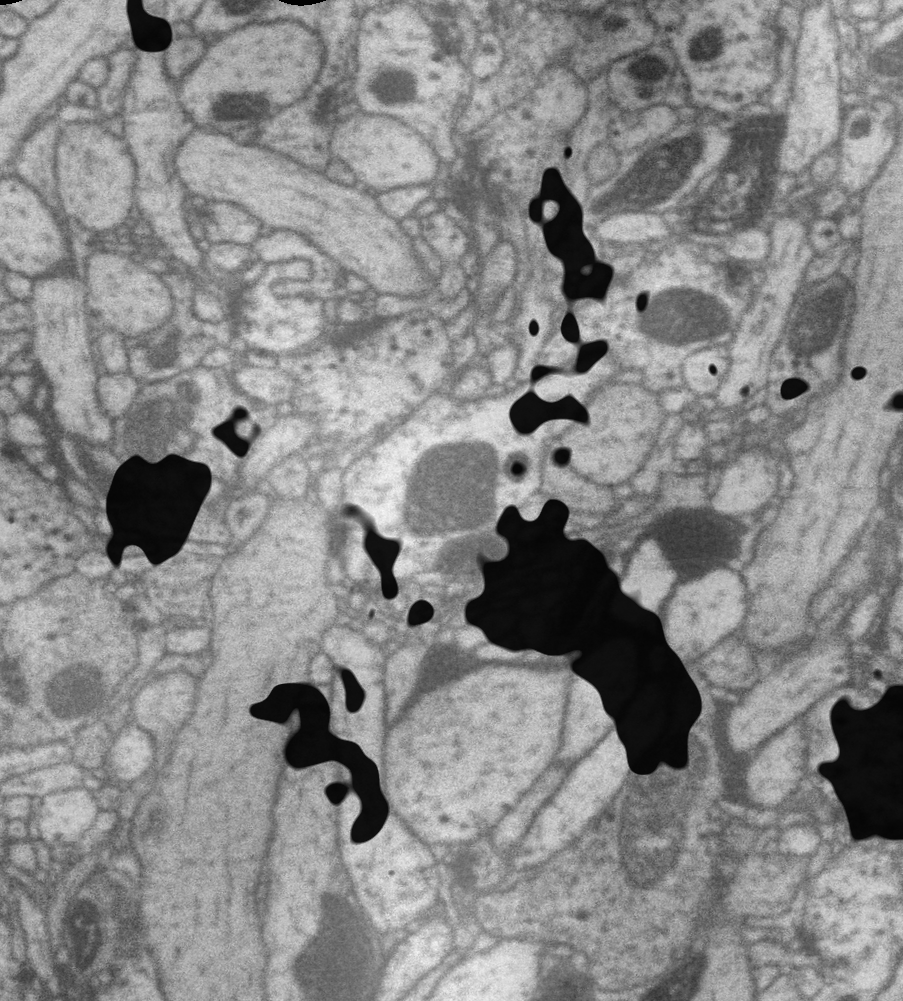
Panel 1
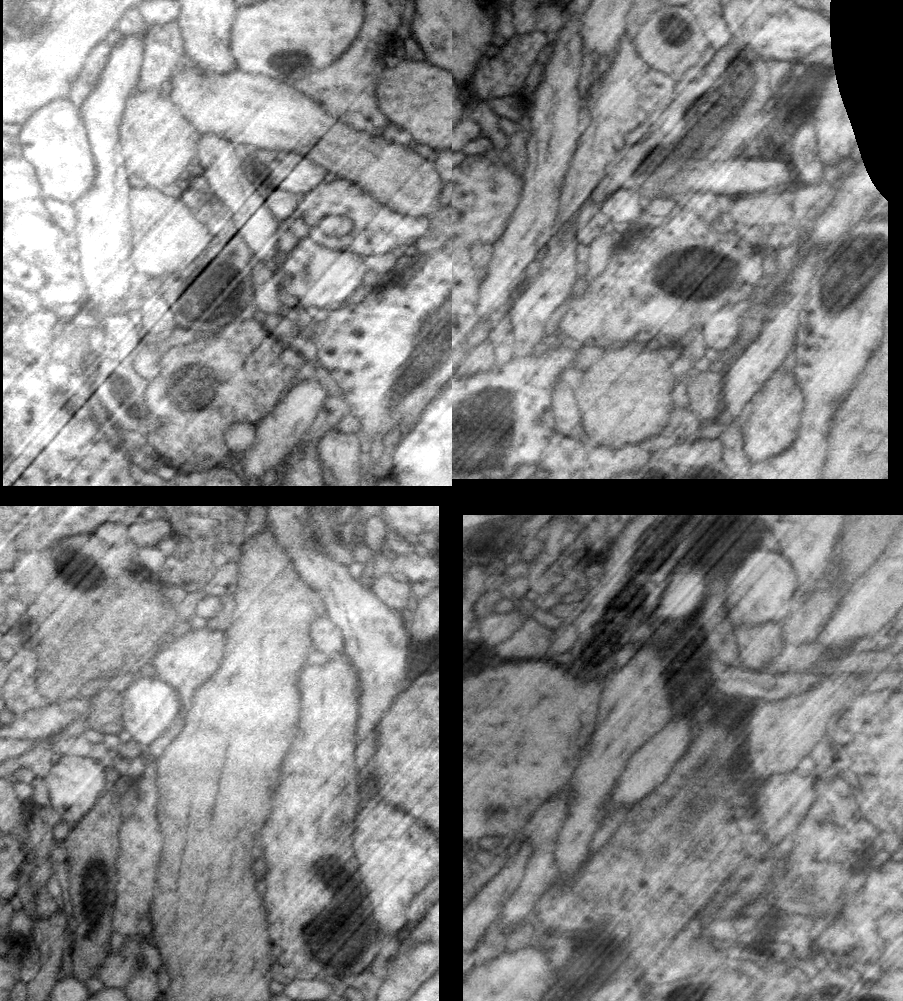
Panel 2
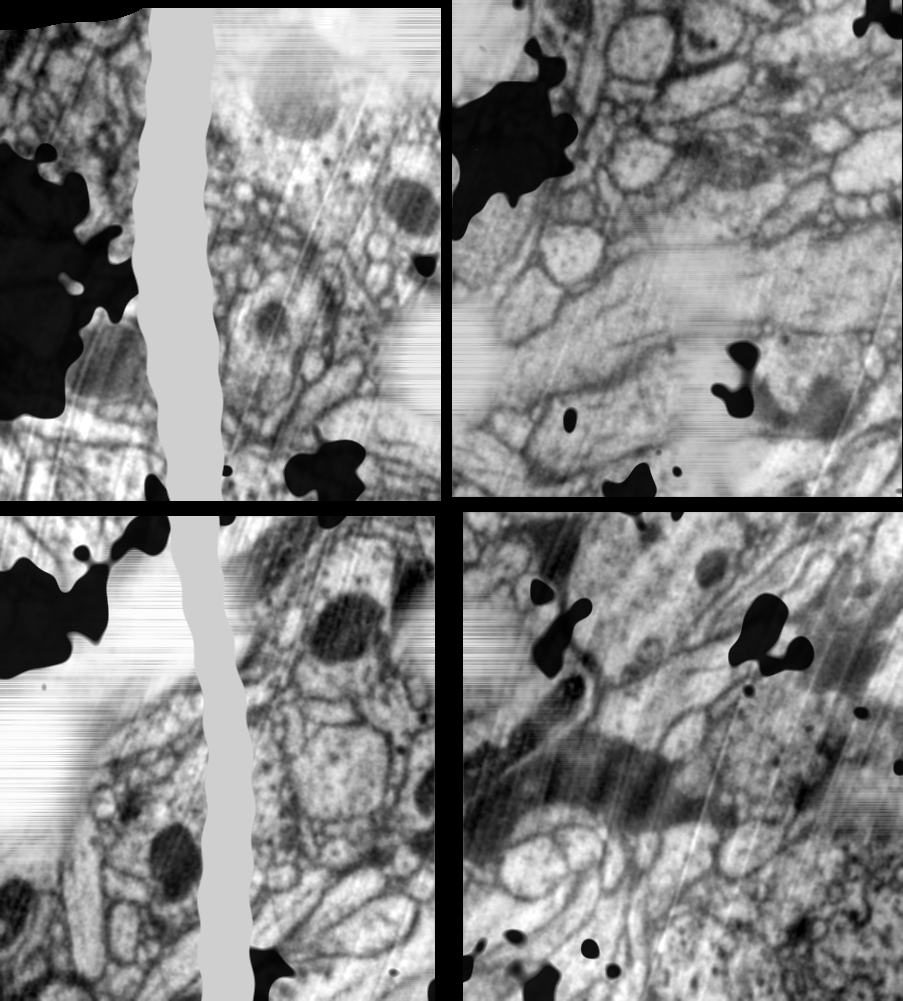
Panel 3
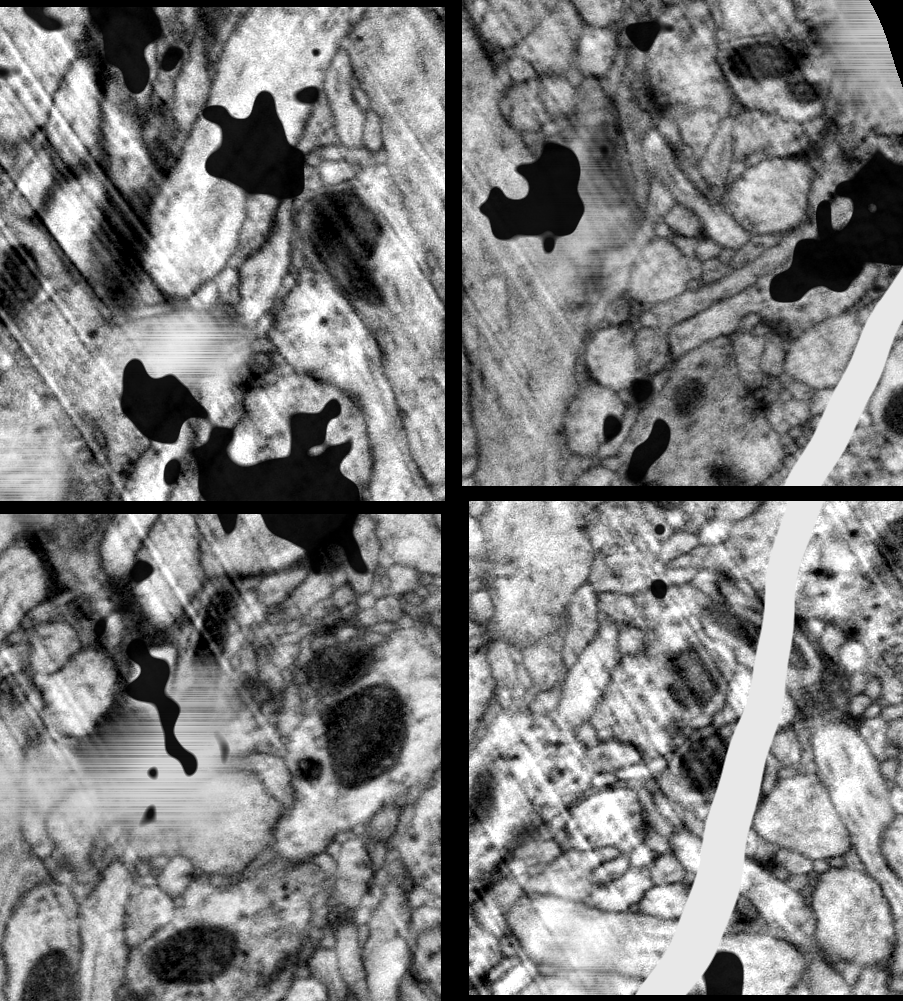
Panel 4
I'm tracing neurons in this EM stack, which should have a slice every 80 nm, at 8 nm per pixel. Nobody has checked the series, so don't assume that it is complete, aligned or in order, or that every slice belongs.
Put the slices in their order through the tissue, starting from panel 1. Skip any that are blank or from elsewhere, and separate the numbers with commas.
1, 4, 2, 3

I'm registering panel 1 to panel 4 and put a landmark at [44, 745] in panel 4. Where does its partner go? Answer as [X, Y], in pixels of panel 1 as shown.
[757, 560]

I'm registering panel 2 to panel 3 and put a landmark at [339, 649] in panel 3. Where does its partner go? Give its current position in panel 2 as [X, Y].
[497, 419]

